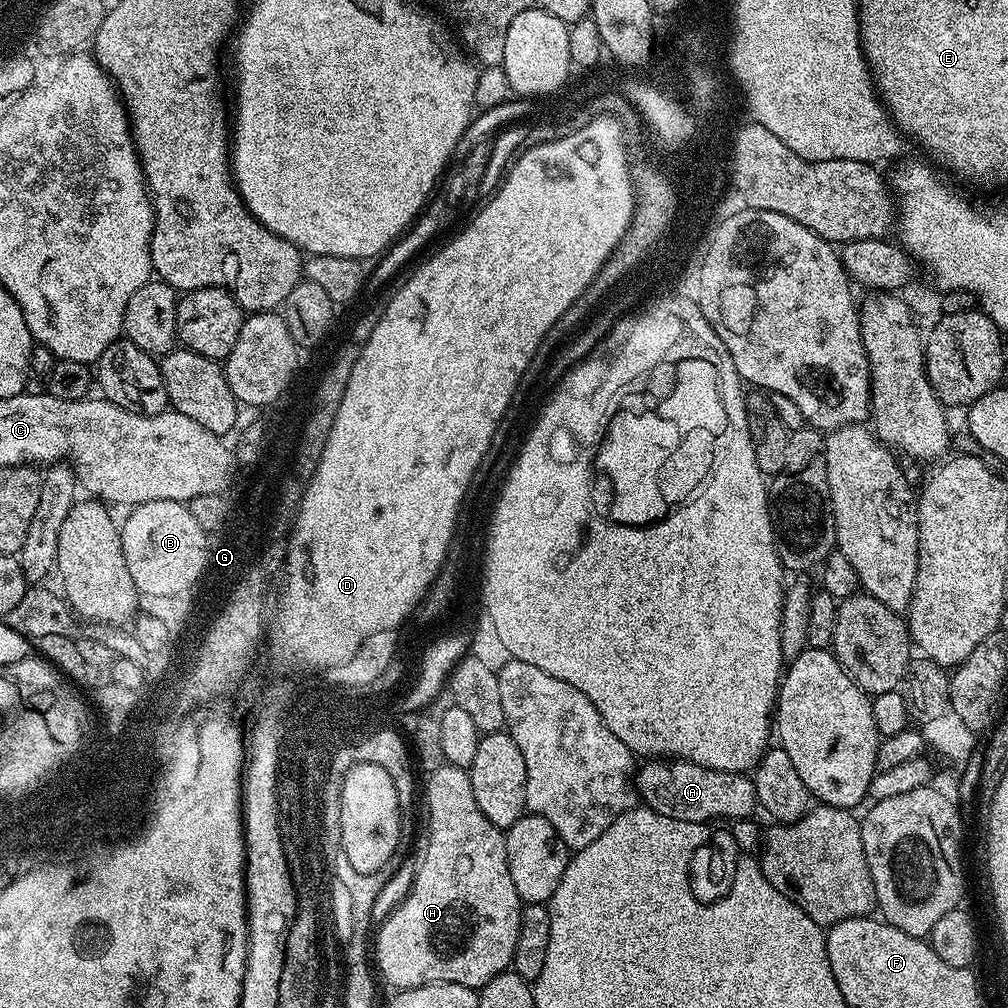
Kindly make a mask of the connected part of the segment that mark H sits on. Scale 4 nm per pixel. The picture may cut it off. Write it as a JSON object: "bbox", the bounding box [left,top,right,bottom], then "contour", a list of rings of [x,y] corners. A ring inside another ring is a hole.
{"bbox":[374,764,522,990],"contour":[[[444,764],[438,770],[427,773],[428,779],[428,845],[424,848],[424,857],[420,860],[420,869],[416,872],[416,881],[408,892],[408,897],[393,910],[388,916],[388,921],[380,928],[380,933],[374,936],[374,964],[384,975],[388,984],[393,984],[393,989],[417,988],[423,984],[457,984],[477,990],[484,987],[498,974],[512,968],[514,946],[518,946],[518,926],[520,925],[520,910],[522,901],[518,898],[518,890],[514,890],[514,881],[510,879],[510,866],[506,858],[506,842],[504,832],[482,810],[478,810],[478,802],[474,802],[474,786],[470,786],[467,771],[456,768],[453,764]]]}

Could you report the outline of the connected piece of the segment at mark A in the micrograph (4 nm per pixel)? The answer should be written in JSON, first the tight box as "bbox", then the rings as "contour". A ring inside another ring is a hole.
{"bbox":[634,758,758,824],"contour":[[[652,758],[639,765],[634,779],[639,799],[646,807],[682,822],[708,824],[712,820],[747,820],[758,808],[753,777],[742,772],[710,770],[689,760]]]}

